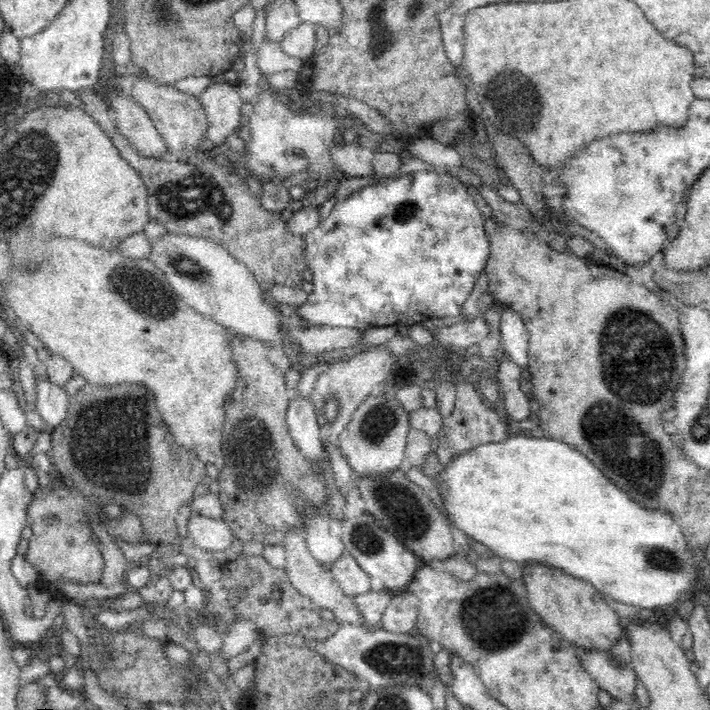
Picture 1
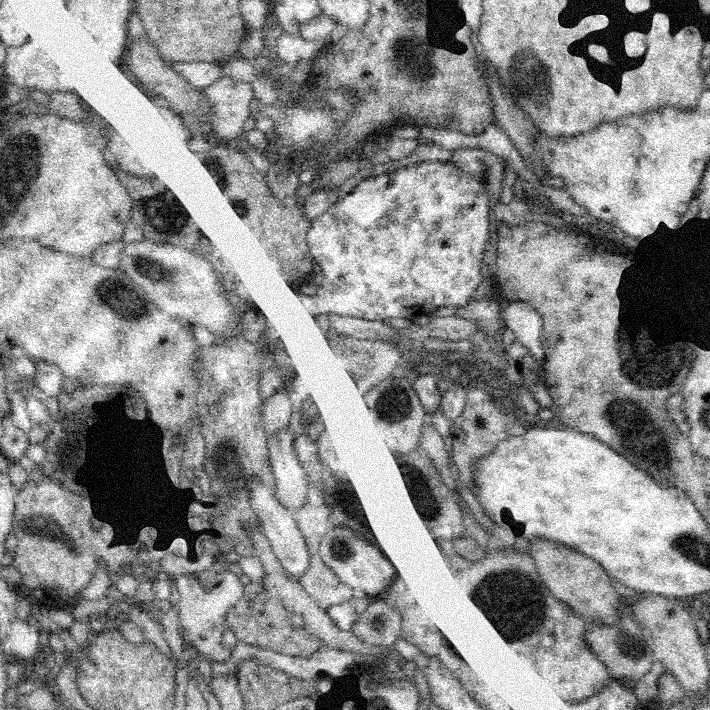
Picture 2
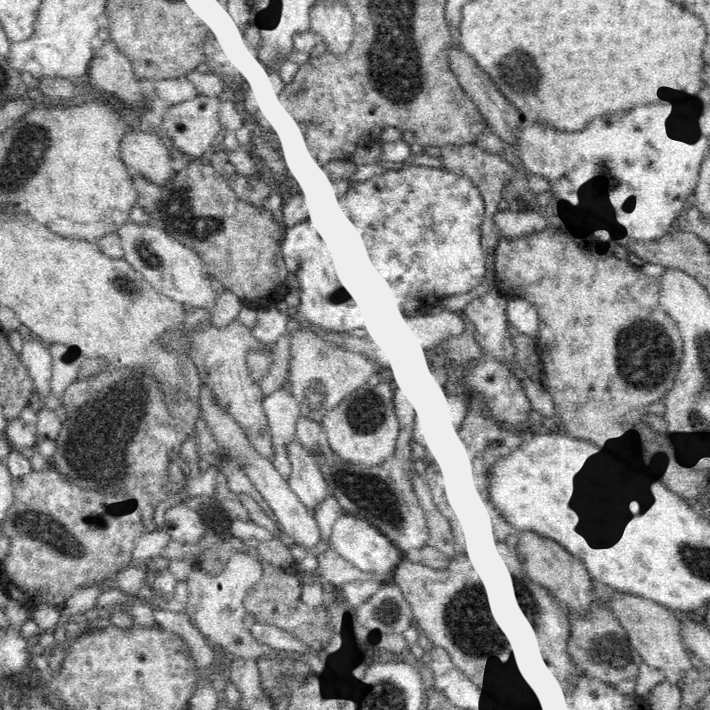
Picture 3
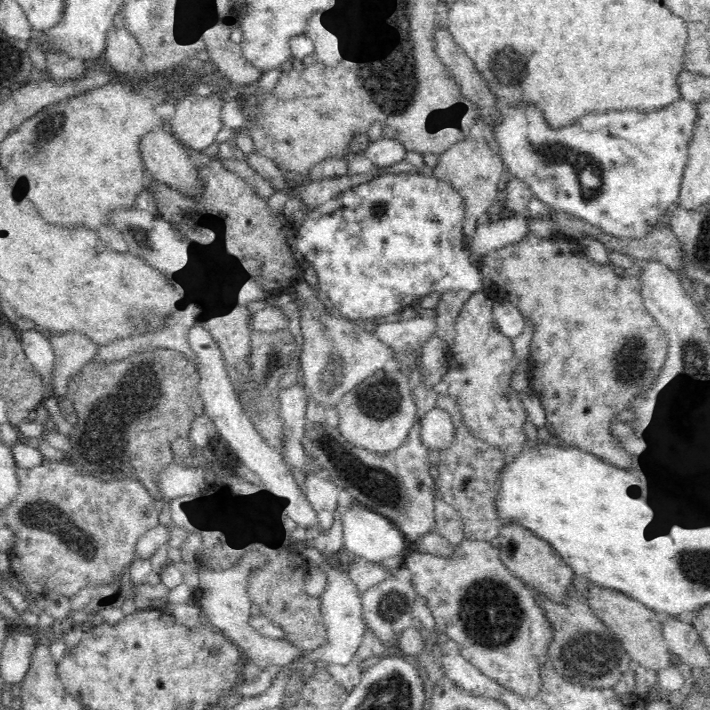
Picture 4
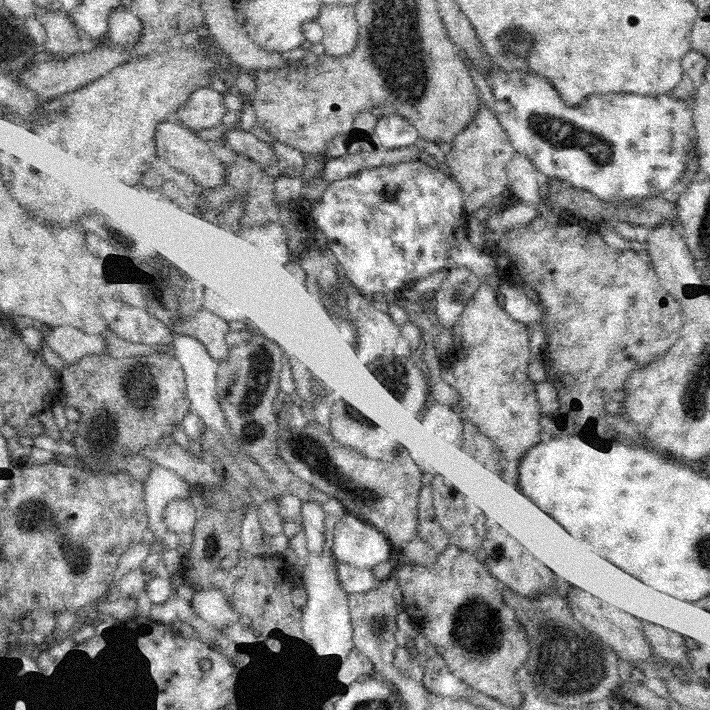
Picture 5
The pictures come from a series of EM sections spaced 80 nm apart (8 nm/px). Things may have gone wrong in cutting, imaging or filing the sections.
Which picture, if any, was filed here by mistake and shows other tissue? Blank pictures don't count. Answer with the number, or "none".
none

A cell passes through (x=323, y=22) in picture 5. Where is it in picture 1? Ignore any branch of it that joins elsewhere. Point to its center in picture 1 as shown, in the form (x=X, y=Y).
(x=317, y=2)

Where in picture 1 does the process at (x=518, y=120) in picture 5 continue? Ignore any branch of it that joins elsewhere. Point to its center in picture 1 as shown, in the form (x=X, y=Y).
(x=627, y=188)

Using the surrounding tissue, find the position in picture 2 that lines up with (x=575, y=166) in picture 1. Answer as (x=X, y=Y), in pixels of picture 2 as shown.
(x=589, y=156)

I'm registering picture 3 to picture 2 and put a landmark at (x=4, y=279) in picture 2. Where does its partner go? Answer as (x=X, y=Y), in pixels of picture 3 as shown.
(x=18, y=268)

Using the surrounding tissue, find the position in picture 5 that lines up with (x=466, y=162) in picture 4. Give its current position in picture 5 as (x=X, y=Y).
(x=476, y=148)

